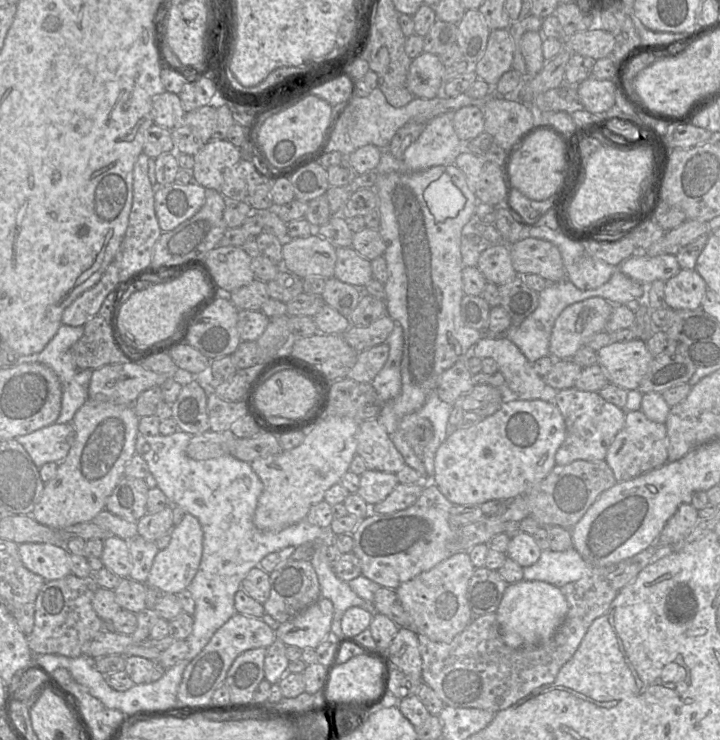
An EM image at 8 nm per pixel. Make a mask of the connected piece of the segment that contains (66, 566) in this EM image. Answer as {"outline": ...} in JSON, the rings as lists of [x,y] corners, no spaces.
{"outline":[[[22,543],[18,551],[24,566],[46,581],[71,574],[71,553],[64,544]]]}

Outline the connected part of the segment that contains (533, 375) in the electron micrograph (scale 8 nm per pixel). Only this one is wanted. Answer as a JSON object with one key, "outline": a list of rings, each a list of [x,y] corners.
{"outline":[[[485,337],[477,341],[477,343],[469,352],[467,359],[471,356],[483,358],[492,358],[498,365],[498,371],[502,373],[505,378],[505,389],[509,397],[514,397],[520,400],[543,400],[547,402],[554,402],[558,390],[546,384],[541,376],[534,370],[532,363],[530,363],[520,349],[507,337]]]}

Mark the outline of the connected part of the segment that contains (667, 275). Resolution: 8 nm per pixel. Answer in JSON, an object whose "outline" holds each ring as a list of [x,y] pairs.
{"outline":[[[637,252],[624,260],[616,269],[633,281],[649,286],[655,280],[667,281],[680,271],[676,255],[648,256]]]}

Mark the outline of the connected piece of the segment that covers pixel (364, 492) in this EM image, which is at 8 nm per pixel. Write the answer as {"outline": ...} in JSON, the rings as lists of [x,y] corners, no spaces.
{"outline":[[[367,469],[359,478],[360,485],[356,493],[369,506],[383,501],[399,483],[396,473],[377,470]]]}

